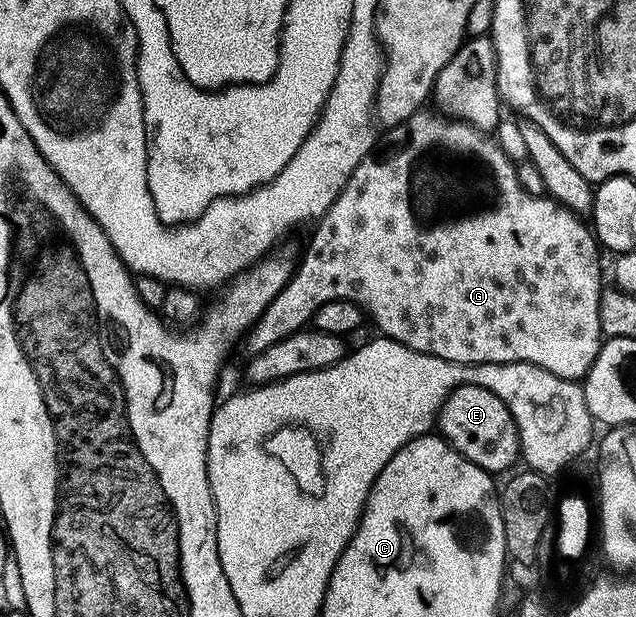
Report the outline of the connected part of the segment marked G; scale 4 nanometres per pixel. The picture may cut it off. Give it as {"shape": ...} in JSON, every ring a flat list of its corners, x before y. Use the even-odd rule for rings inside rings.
{"shape":[[429,109,416,111,403,125,401,140,390,151,367,157,354,169,337,200,314,226,316,229,307,251,301,263,298,262,288,285,276,295,275,301,246,335,243,347,246,347,250,356,255,356,271,345,293,336,297,331,304,330,323,305,335,300,347,300,359,304,362,310,374,319,382,336,393,339,413,351,443,357,443,361,452,363,533,363,564,379,584,380,603,342,601,259,597,256,599,244,590,226,586,220,585,223,581,220,584,218,578,212,570,211,554,199,527,195,517,176,518,164,508,159,492,134,472,127,470,123,454,121,441,113,436,114,432,115]]}

